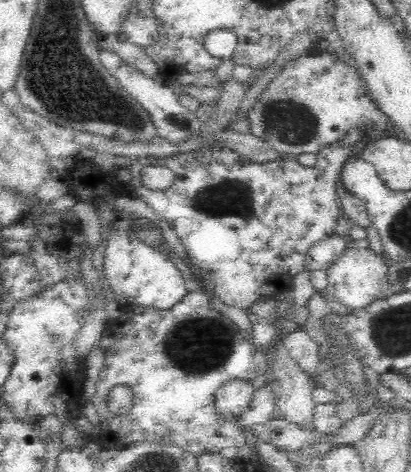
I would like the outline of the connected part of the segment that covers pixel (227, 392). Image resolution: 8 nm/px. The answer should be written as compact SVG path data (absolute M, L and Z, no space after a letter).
M244 380L225 382L214 393L216 410L227 420L236 422L255 394L257 383Z

